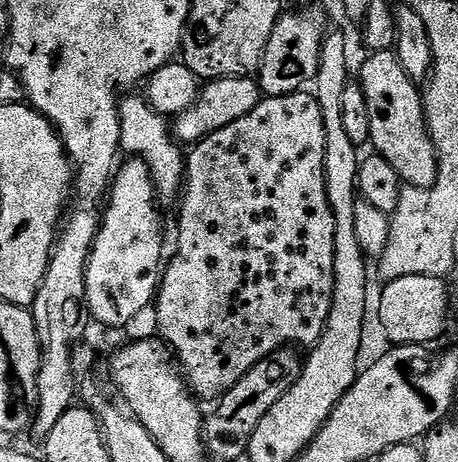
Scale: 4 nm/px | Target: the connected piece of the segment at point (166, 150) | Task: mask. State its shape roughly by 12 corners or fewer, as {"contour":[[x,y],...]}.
{"contour":[[143,95],[120,101],[120,146],[161,197],[181,191],[185,153]]}

